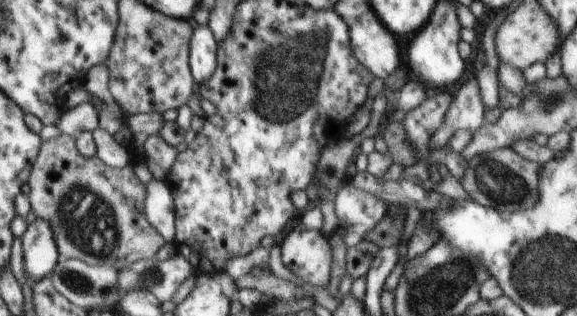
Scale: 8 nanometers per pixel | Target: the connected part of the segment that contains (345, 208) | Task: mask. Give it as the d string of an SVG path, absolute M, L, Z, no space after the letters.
M350 181L334 197L338 227L334 232L341 235L348 246L356 245L387 215L388 205L378 195L356 189Z

